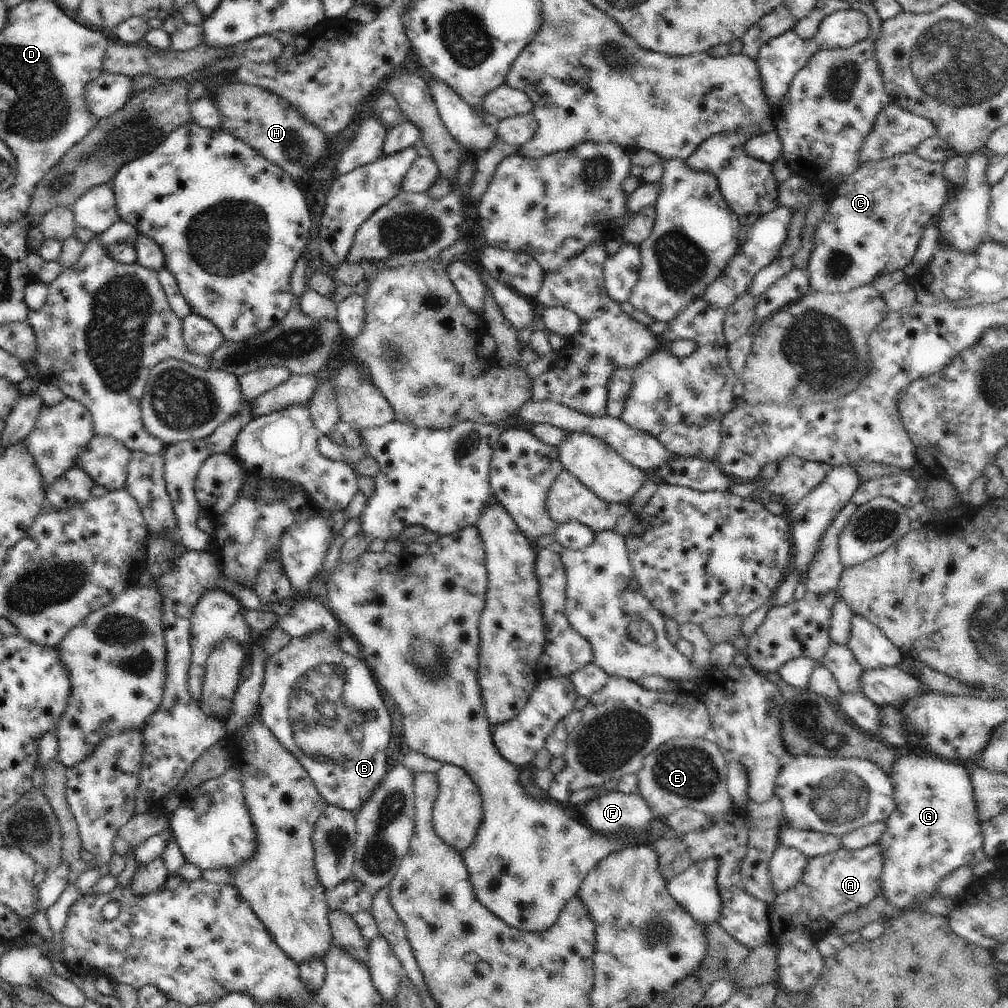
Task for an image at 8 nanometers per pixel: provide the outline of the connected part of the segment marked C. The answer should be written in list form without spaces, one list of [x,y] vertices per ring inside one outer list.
[[[914,151],[880,161],[867,161],[829,196],[829,208],[813,239],[814,249],[807,270],[811,291],[848,293],[870,285],[880,276],[906,269],[914,259],[924,232],[946,202],[950,183],[943,174],[945,164],[922,159]]]

